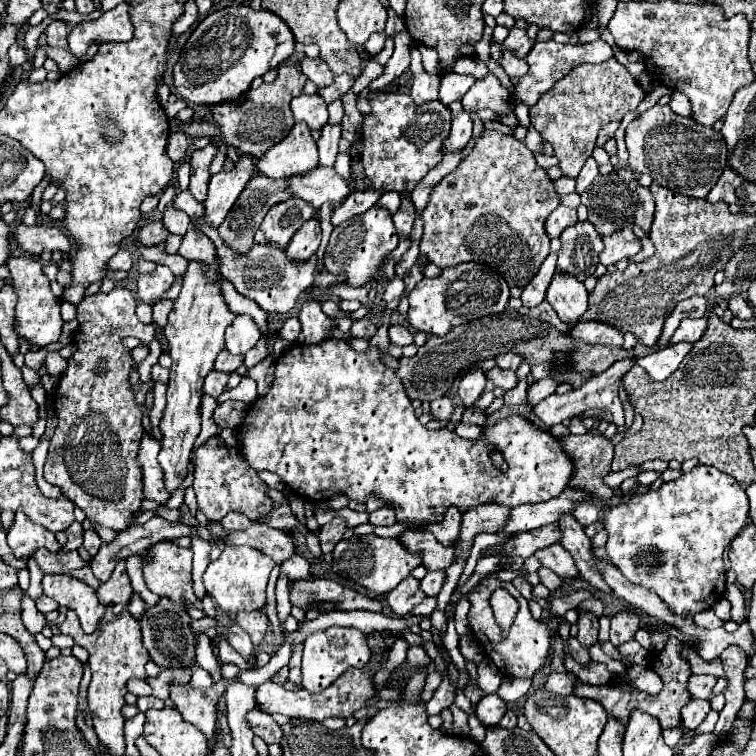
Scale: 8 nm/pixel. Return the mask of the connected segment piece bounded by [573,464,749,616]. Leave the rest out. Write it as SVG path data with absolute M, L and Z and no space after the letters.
M695 466L691 472L681 474L673 482L665 482L659 490L649 490L645 494L633 494L629 502L609 508L609 512L595 508L590 502L578 504L573 513L584 527L601 520L609 532L607 554L621 574L643 586L651 588L677 616L695 616L711 608L725 594L725 566L723 552L729 542L741 532L749 518L749 498L745 490L727 474L711 466Z

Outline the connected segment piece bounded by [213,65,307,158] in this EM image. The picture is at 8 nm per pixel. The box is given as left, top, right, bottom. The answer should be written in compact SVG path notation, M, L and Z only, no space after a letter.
M280 65L277 78L271 84L261 84L255 90L245 92L239 100L213 108L213 122L219 124L223 140L237 150L261 158L273 144L281 142L293 128L293 114L289 108L291 98L299 96L307 77L296 67Z

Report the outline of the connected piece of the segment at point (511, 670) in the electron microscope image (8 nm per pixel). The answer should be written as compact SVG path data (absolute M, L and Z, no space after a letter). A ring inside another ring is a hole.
M489 574L487 578L483 578L469 594L469 622L471 622L471 630L473 630L473 636L481 642L481 646L485 648L485 654L487 658L507 676L513 676L513 678L531 678L537 670L541 670L547 662L547 656L549 656L549 648L551 648L551 642L553 642L553 634L549 630L549 626L541 620L535 620L529 612L529 606L527 606L527 600L515 590L515 586L511 582L503 582L499 578L495 578L495 574ZM495 588L505 588L517 602L519 602L519 612L511 624L511 630L507 634L501 632L499 624L495 622L495 616L493 616L493 610L489 606L489 598L493 594Z

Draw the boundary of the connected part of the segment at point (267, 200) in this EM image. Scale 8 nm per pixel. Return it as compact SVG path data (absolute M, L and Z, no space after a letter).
M257 174L255 178L251 178L247 182L247 186L243 188L243 192L239 194L239 200L235 202L235 208L231 208L231 212L227 214L223 224L217 228L223 242L231 248L239 248L239 252L247 252L247 248L251 248L251 244L253 244L253 234L261 226L269 208L283 202L283 200L289 200L291 196L293 194L289 192L289 182L287 180L273 180L273 178L267 178L263 174Z

